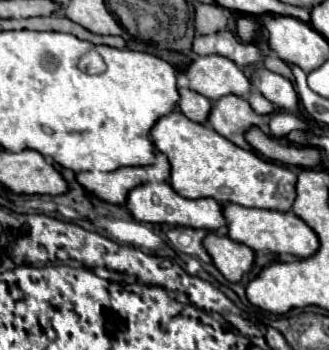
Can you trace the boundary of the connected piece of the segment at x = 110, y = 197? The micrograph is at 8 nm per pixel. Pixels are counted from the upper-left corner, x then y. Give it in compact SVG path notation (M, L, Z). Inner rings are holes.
M156 153L156 161L148 167L120 167L110 173L78 173L76 179L80 185L100 197L102 201L124 205L128 199L128 193L140 185L150 181L168 181L170 177L170 163L164 153Z

